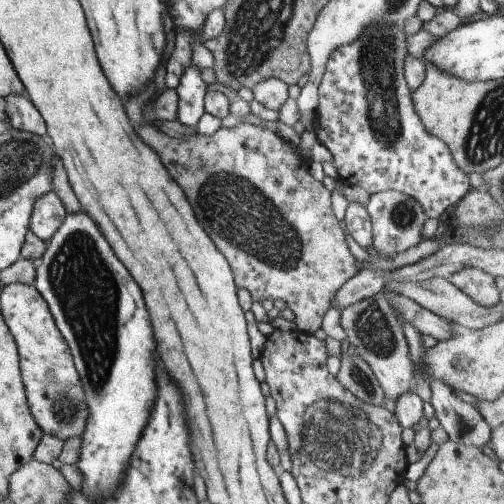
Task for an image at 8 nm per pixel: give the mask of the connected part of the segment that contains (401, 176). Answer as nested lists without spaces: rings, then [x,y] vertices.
[[[388,23],[370,25],[351,44],[336,48],[327,57],[325,70],[318,85],[318,104],[313,121],[316,140],[333,156],[331,163],[337,179],[346,186],[361,187],[368,195],[394,190],[415,199],[426,218],[439,218],[450,206],[455,206],[471,188],[465,172],[452,159],[447,145],[431,136],[422,125],[410,99],[411,90],[402,69],[407,54],[405,35]]]

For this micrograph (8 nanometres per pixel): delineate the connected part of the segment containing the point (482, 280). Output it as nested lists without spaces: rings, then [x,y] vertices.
[[[460,268],[449,275],[448,281],[482,307],[490,307],[500,301],[500,290],[495,287],[494,276],[478,268]]]

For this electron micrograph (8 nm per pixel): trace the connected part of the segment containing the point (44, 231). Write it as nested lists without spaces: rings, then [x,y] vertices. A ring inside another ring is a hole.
[[[53,191],[46,192],[34,202],[28,228],[47,244],[65,215],[66,212],[59,197]]]

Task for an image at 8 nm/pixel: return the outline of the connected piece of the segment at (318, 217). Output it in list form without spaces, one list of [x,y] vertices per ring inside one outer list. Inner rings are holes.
[[[239,122],[229,128],[220,126],[211,136],[196,132],[183,140],[167,138],[153,126],[139,126],[137,134],[155,150],[169,176],[185,192],[199,226],[231,266],[235,286],[247,290],[255,302],[283,300],[293,313],[296,330],[313,335],[320,328],[335,291],[363,268],[358,269],[347,249],[345,235],[331,211],[330,191],[309,175],[308,163],[296,156],[292,145],[277,132],[259,122]]]

